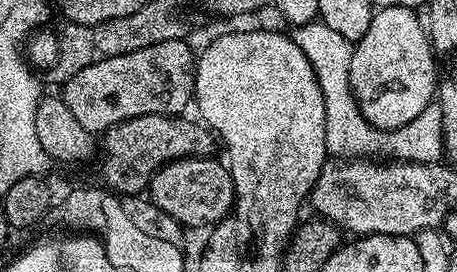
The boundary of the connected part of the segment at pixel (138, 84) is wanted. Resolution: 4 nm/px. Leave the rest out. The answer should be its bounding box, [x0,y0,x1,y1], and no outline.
[63,39,197,133]

